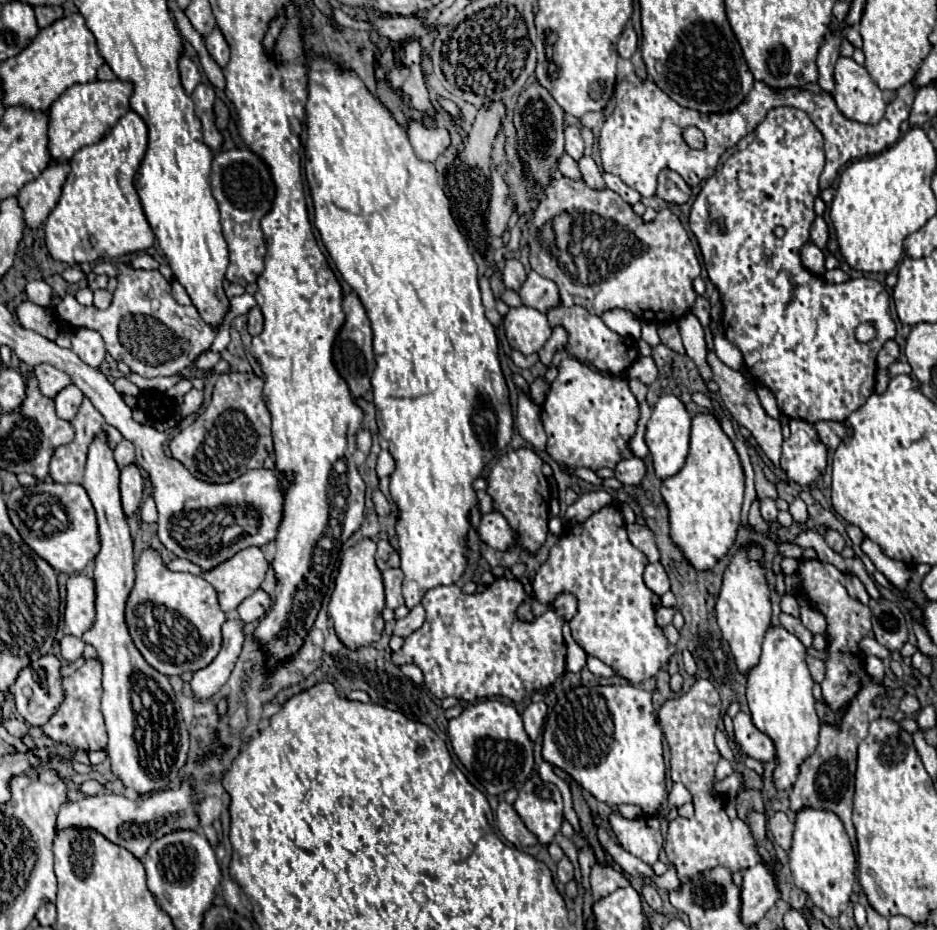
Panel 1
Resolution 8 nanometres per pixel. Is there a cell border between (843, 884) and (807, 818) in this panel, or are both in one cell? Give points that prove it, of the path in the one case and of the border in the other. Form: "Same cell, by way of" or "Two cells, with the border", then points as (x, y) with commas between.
Same cell, by way of (844, 869)

